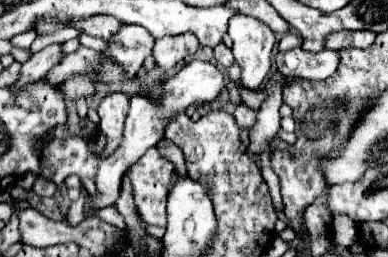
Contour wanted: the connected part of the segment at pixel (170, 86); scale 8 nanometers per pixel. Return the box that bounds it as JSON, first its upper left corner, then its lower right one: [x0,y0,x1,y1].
[83,59,225,217]

